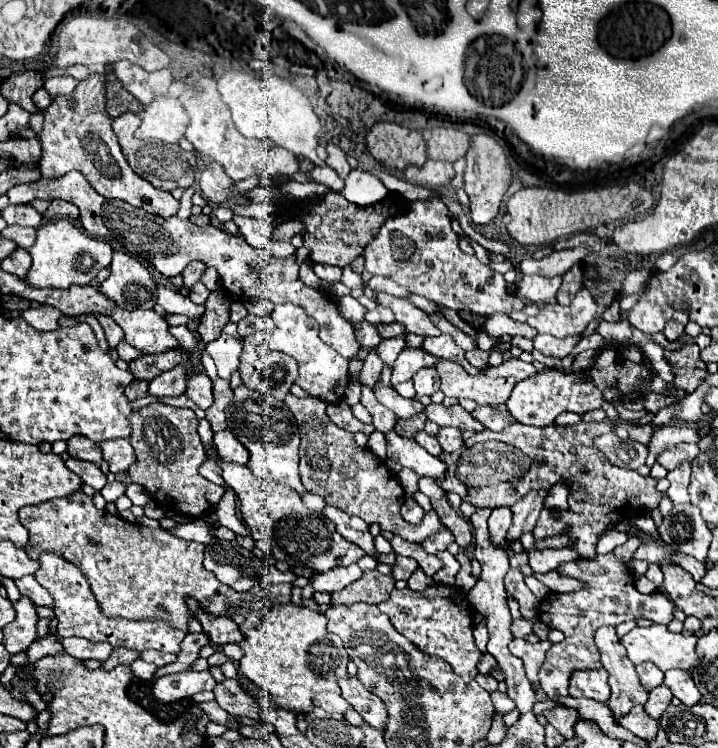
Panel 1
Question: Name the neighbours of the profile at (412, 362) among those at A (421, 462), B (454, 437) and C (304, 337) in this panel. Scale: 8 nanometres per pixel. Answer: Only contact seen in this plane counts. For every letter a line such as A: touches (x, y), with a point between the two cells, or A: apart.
A: apart
B: apart
C: apart

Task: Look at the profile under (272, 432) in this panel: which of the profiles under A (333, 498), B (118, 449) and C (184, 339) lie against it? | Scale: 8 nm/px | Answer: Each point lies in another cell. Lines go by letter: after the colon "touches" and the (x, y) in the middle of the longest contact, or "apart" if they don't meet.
A: touches (299, 443)
B: apart
C: apart

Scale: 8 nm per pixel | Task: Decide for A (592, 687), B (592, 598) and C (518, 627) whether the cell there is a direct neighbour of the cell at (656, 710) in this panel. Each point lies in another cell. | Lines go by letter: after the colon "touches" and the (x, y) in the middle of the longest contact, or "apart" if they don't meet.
A: apart
B: apart
C: apart

